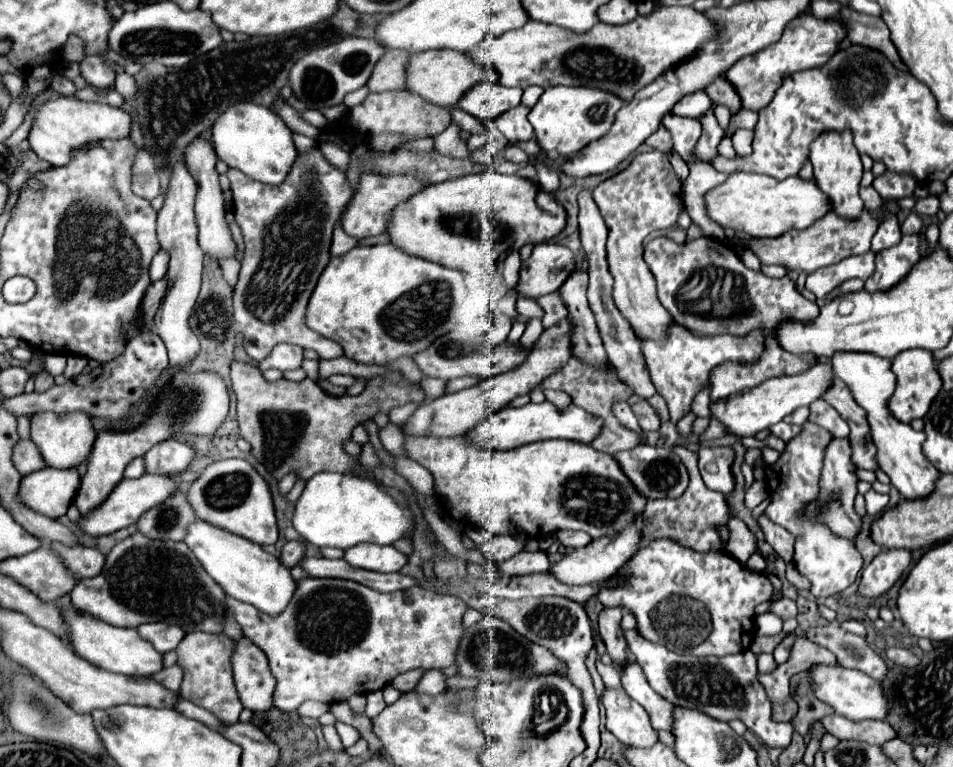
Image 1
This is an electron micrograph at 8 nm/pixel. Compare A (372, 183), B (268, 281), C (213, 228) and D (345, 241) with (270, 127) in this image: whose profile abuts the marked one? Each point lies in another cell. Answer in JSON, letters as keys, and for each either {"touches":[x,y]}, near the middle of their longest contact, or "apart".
{"A":"apart","B":{"touches":[262,181]},"C":{"touches":[213,149]},"D":"apart"}

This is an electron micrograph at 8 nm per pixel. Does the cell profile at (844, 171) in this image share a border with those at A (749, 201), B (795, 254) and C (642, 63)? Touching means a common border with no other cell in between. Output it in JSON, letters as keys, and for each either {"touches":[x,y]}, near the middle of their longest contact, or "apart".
{"A":{"touches":[823,193]},"B":{"touches":[844,217]},"C":"apart"}

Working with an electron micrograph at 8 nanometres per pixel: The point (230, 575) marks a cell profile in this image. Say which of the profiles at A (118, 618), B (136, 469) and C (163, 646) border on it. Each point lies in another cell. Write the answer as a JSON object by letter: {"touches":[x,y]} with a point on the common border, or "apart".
{"A":{"touches":[203,567]},"B":"apart","C":"apart"}

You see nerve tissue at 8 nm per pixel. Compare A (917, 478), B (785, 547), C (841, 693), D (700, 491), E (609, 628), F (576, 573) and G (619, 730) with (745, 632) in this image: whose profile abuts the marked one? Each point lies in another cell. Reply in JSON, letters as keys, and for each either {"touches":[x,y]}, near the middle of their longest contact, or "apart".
{"A":"apart","B":"apart","C":"apart","D":{"touches":[682,546]},"E":{"touches":[614,607]},"F":{"touches":[628,560]},"G":"apart"}

